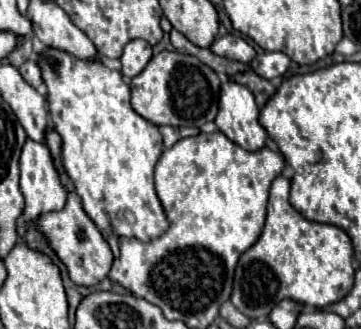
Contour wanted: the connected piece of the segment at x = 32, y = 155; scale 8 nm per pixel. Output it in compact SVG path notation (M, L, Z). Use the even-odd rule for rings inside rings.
M26 140L24 148L22 148L22 156L20 156L20 192L24 194L26 200L26 208L16 221L17 234L19 238L27 231L29 223L40 214L46 212L54 212L54 210L62 210L64 202L66 202L66 190L60 184L60 176L58 170L52 162L50 150L46 148L46 144L42 142L34 142L34 140Z

